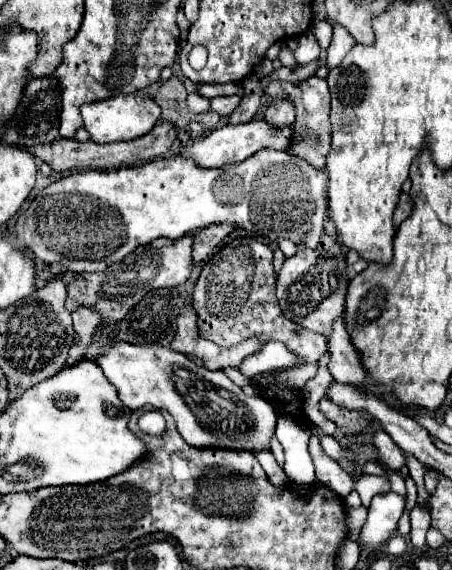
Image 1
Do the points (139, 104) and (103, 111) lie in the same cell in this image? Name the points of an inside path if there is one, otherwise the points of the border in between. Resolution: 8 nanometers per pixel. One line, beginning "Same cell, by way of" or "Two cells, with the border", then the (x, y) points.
Same cell, by way of (114, 118)

